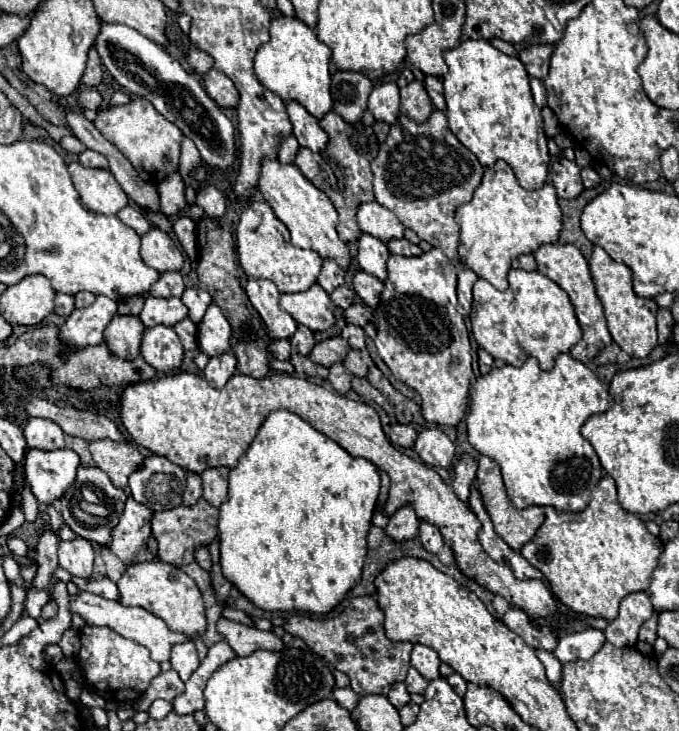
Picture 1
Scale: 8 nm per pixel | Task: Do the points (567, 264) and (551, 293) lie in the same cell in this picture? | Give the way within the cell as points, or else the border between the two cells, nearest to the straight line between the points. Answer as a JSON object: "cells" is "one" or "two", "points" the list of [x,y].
{"cells":"two","points":[[536,271],[553,280],[555,284],[558,284],[569,295],[577,315],[577,320],[581,325],[581,339]]}

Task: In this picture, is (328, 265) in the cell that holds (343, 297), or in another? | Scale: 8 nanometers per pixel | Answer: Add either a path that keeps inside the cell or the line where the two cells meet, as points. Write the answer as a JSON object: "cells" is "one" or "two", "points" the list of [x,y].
{"cells":"two","points":[[330,295],[335,291],[335,288],[338,288],[339,286],[346,284]]}

